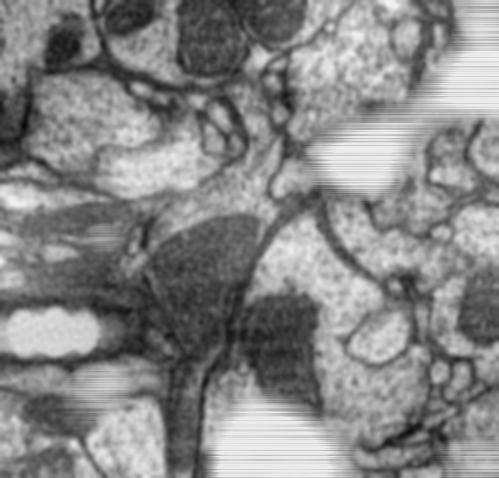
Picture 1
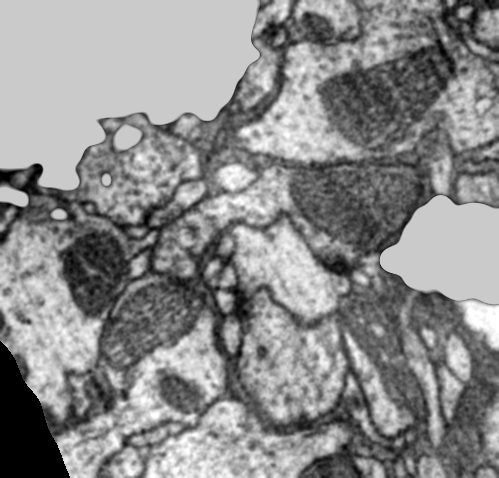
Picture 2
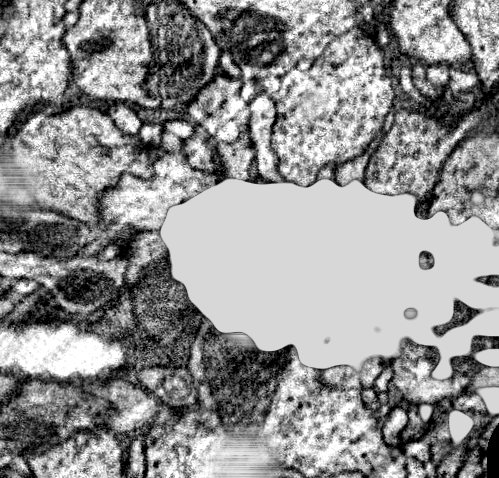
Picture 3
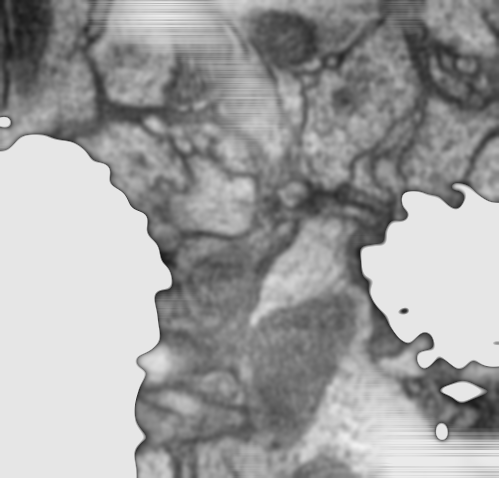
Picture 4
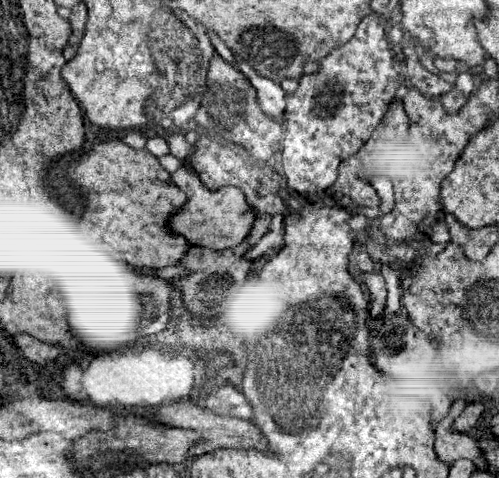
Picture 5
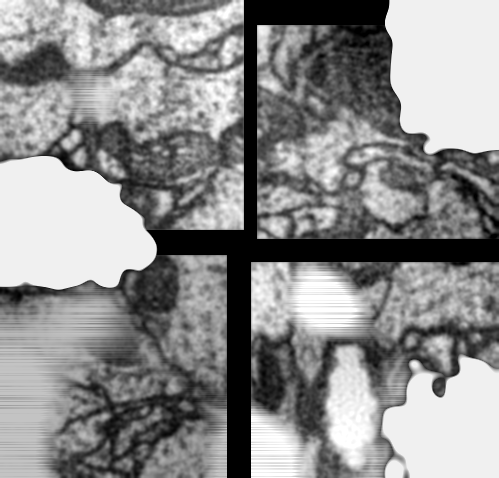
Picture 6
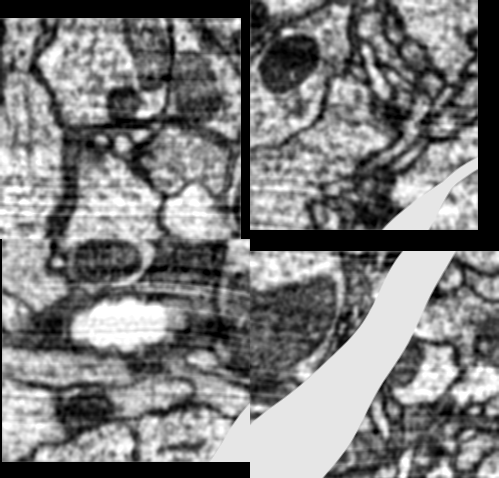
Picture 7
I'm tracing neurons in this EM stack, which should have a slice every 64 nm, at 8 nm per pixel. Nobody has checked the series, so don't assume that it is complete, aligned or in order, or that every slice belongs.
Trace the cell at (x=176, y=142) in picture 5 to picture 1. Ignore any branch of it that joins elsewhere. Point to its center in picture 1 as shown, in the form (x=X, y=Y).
(x=214, y=143)

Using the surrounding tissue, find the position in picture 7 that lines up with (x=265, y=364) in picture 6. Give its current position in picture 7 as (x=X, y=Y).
(x=64, y=413)

